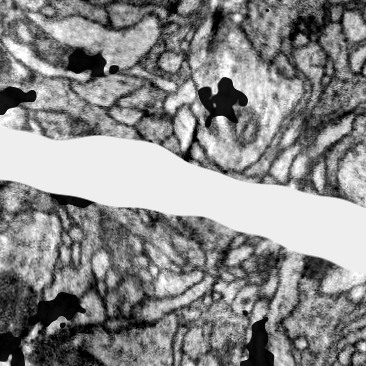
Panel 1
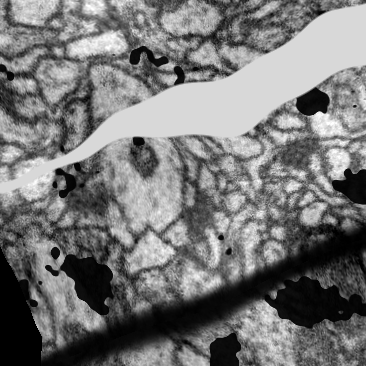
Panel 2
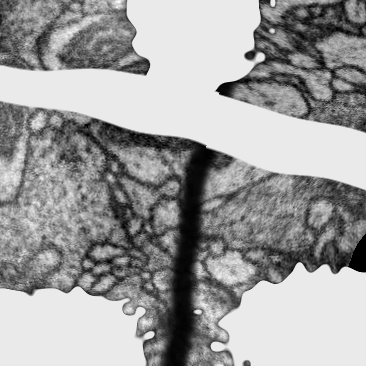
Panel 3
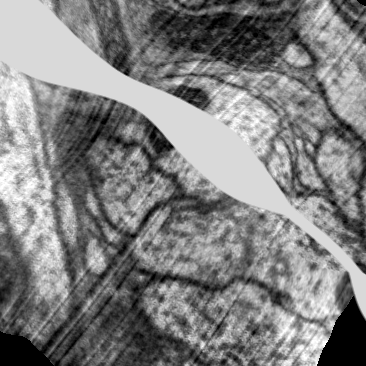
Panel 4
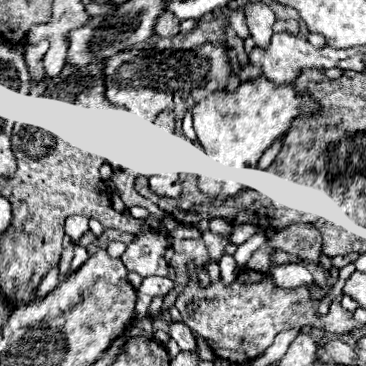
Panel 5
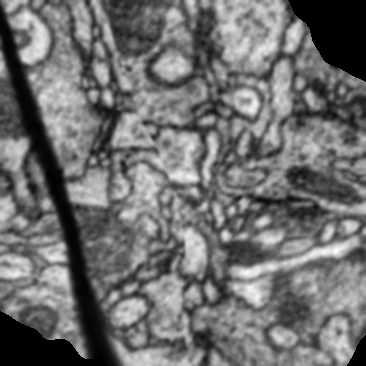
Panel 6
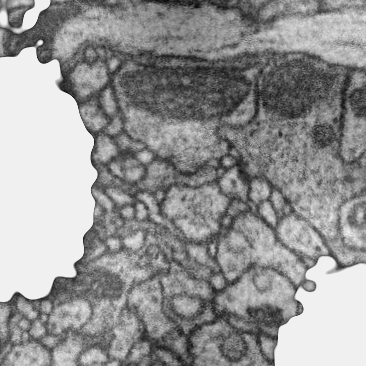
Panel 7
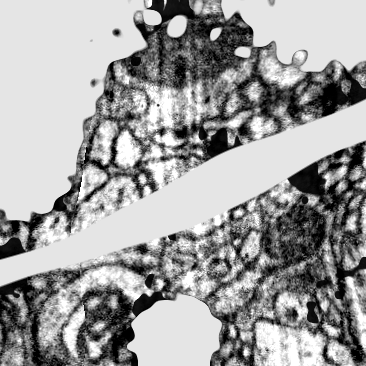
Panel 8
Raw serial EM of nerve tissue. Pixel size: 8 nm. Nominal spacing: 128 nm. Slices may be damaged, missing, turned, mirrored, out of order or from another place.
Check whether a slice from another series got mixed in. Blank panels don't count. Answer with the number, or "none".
4

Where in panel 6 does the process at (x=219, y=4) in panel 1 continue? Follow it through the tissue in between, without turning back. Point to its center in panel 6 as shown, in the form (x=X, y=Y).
(x=123, y=314)

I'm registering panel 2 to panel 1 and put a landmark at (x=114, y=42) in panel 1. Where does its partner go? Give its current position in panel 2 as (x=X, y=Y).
(x=73, y=333)

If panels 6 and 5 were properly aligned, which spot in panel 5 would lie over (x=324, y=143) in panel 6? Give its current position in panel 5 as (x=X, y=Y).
(x=253, y=348)

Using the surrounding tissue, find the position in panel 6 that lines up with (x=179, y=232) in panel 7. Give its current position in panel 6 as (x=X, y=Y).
(x=205, y=172)

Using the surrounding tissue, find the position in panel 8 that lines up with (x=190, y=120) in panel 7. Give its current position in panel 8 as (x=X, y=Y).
(x=165, y=90)

